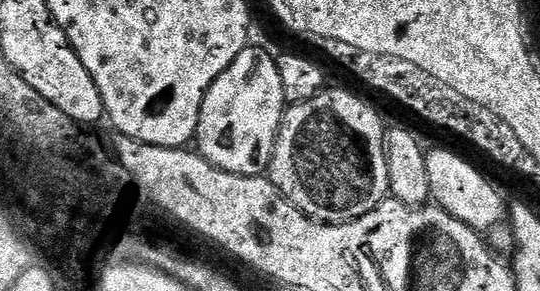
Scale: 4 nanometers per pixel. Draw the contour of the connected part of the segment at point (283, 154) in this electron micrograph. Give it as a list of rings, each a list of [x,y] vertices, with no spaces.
[[[328,86],[309,101],[304,103],[290,104],[284,110],[283,120],[279,126],[279,135],[275,139],[275,148],[271,154],[271,166],[269,168],[269,178],[275,188],[293,204],[301,213],[305,213],[310,219],[316,219],[318,223],[348,223],[350,219],[360,219],[365,217],[377,205],[381,205],[383,200],[388,198],[391,186],[389,185],[389,165],[387,164],[387,140],[385,138],[385,126],[383,119],[379,116],[379,111],[371,103],[366,103],[359,95],[354,95],[351,91],[342,91],[339,87]]]

